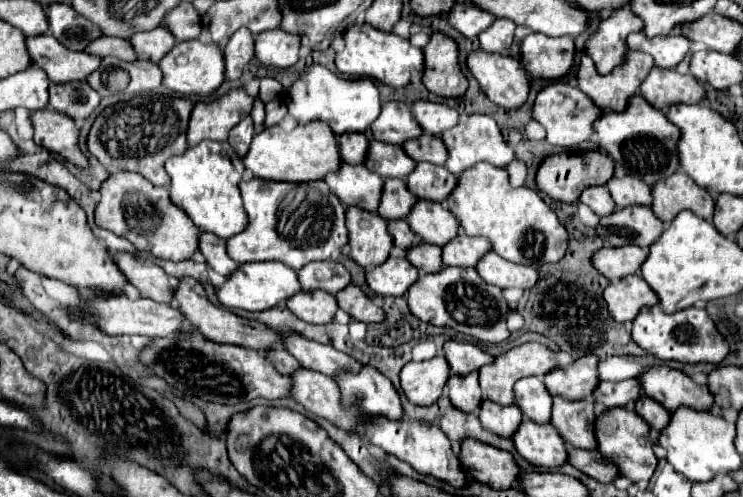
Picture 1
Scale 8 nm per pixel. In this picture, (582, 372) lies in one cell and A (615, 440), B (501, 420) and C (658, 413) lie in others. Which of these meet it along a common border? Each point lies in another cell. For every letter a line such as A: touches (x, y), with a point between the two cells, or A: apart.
A: apart
B: apart
C: apart

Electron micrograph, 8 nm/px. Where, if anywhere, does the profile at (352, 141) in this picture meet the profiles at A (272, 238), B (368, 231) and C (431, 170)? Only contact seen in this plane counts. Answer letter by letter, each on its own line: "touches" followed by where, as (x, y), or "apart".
A: apart
B: apart
C: apart

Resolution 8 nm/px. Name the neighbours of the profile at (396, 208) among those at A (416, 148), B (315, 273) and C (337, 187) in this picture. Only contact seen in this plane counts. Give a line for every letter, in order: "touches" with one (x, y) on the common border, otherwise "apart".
A: apart
B: apart
C: touches (380, 195)

